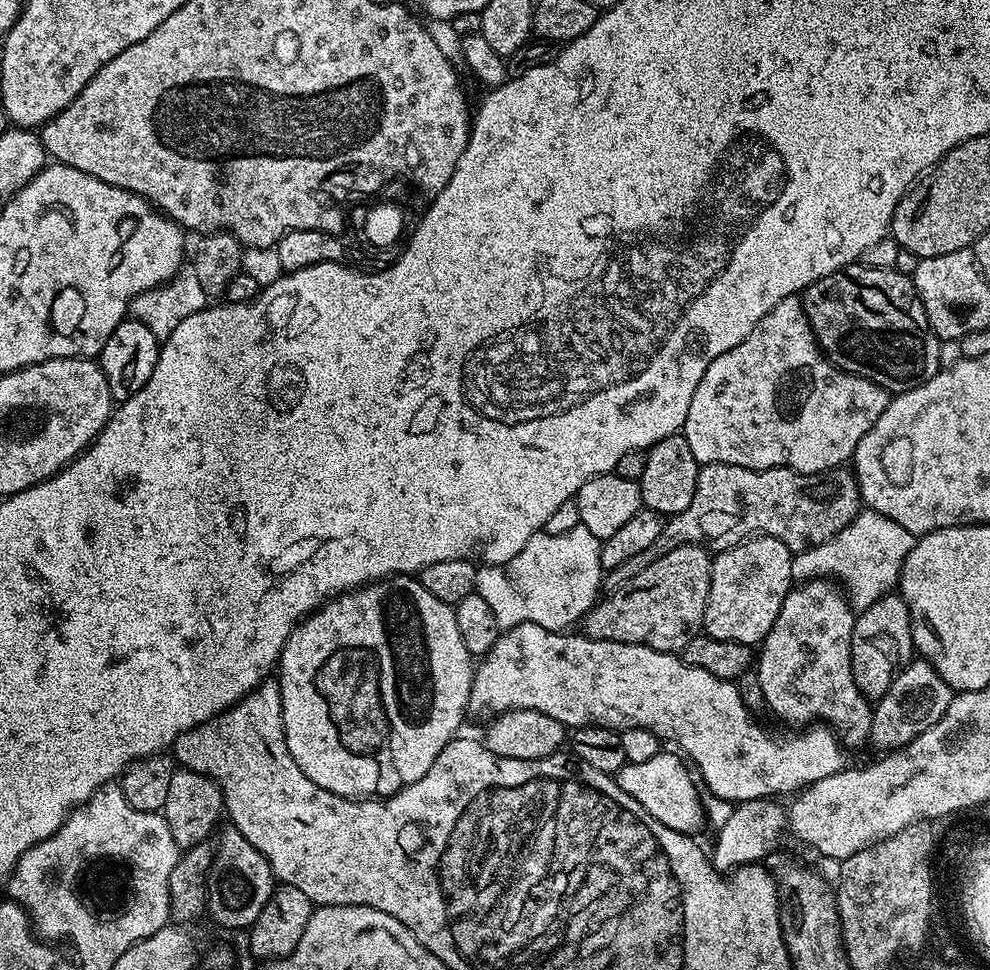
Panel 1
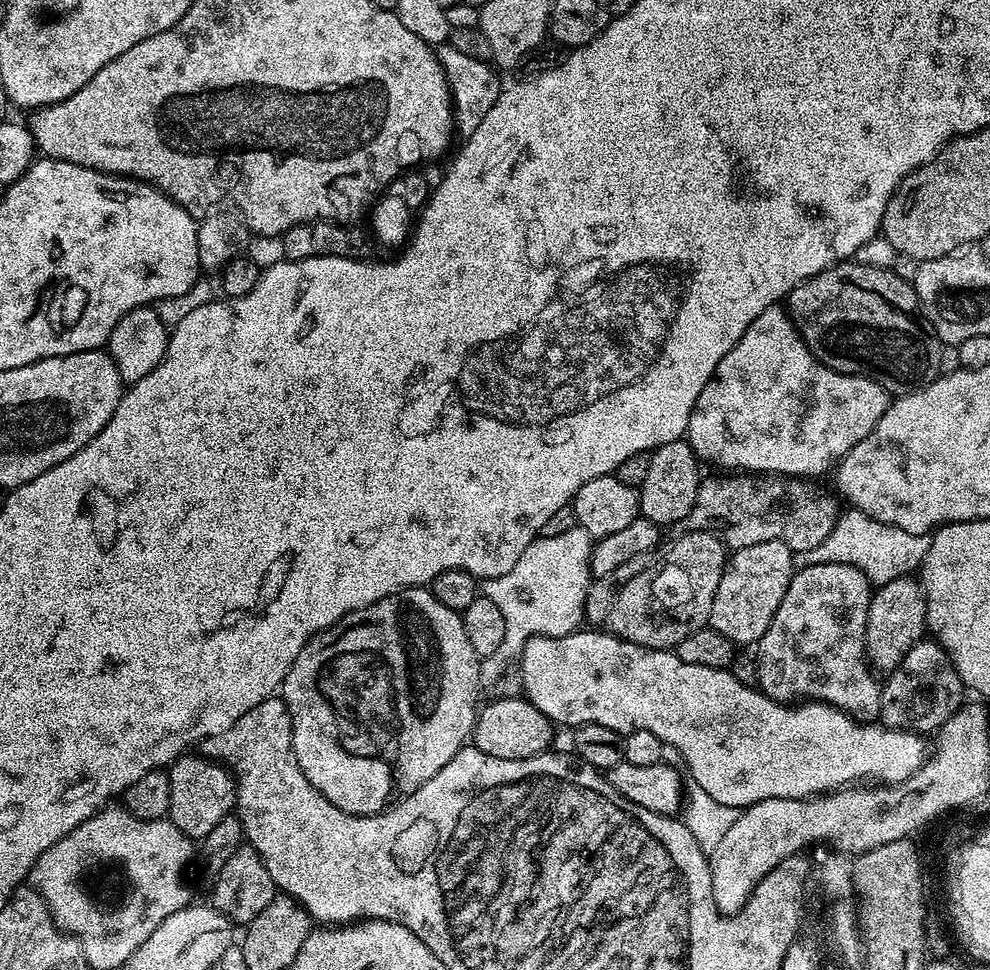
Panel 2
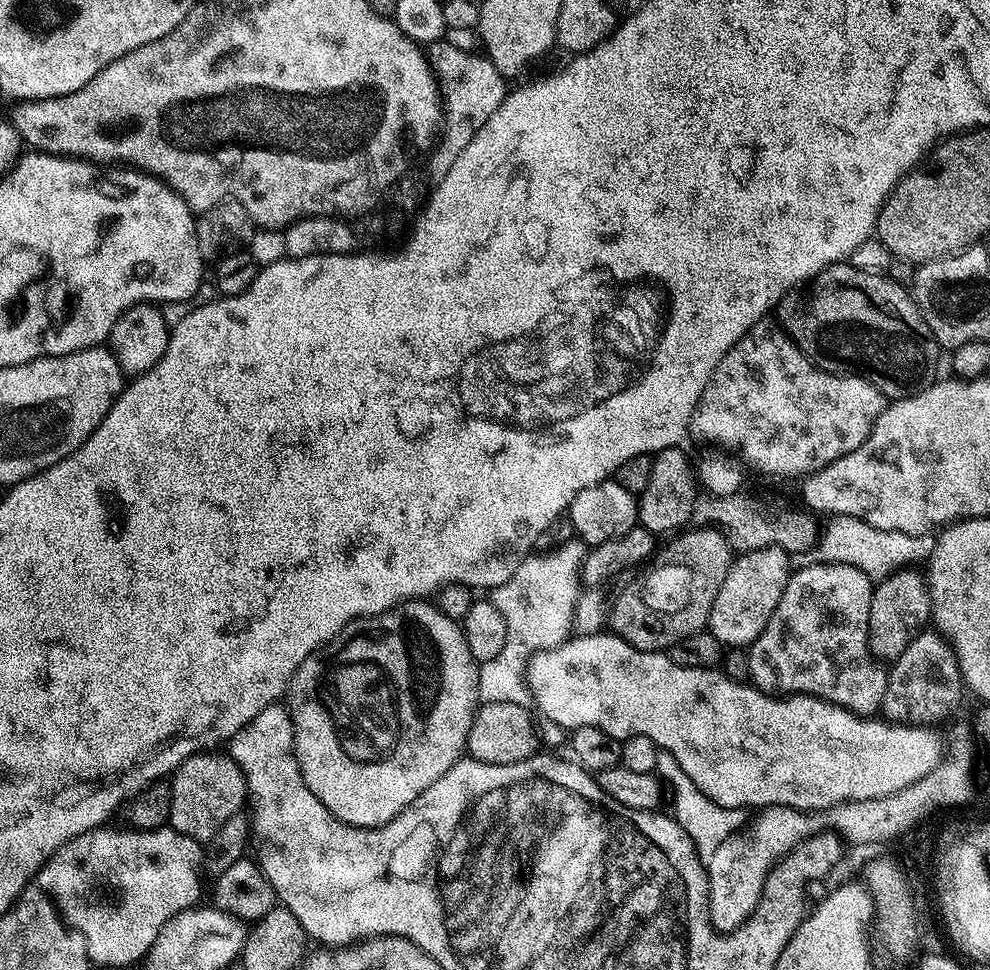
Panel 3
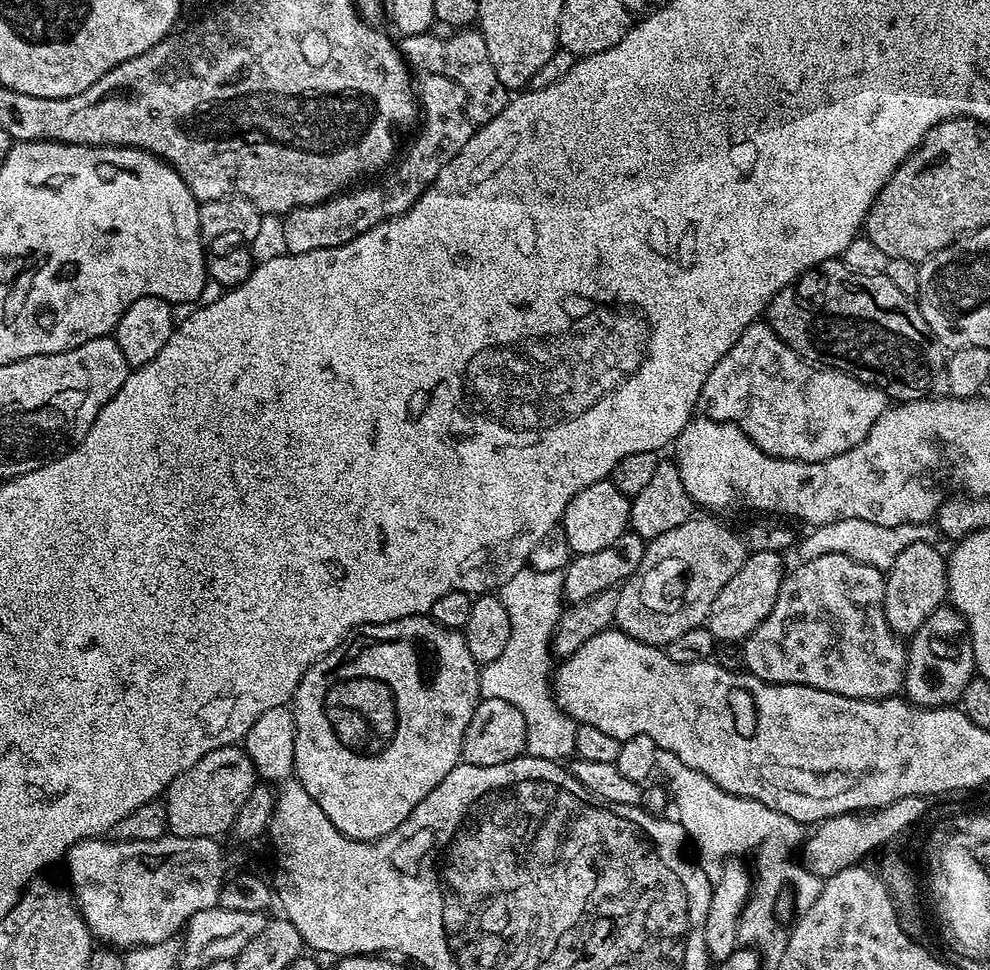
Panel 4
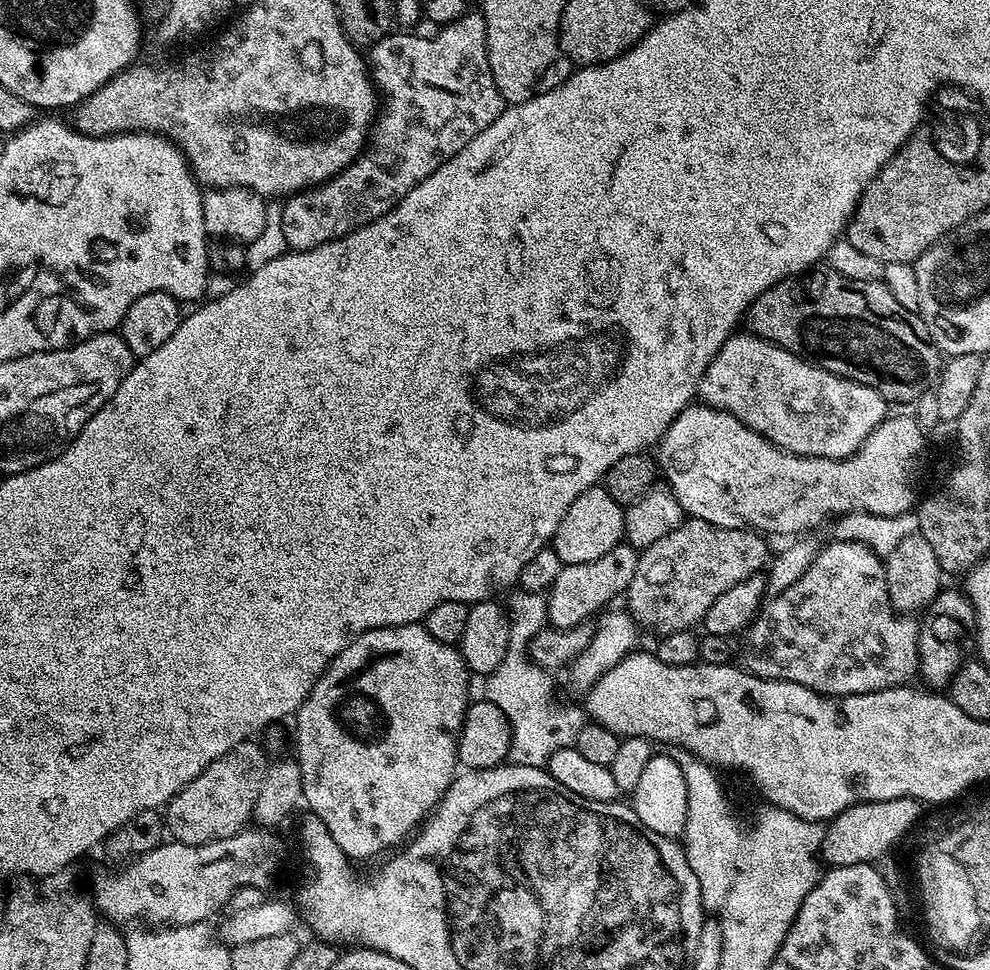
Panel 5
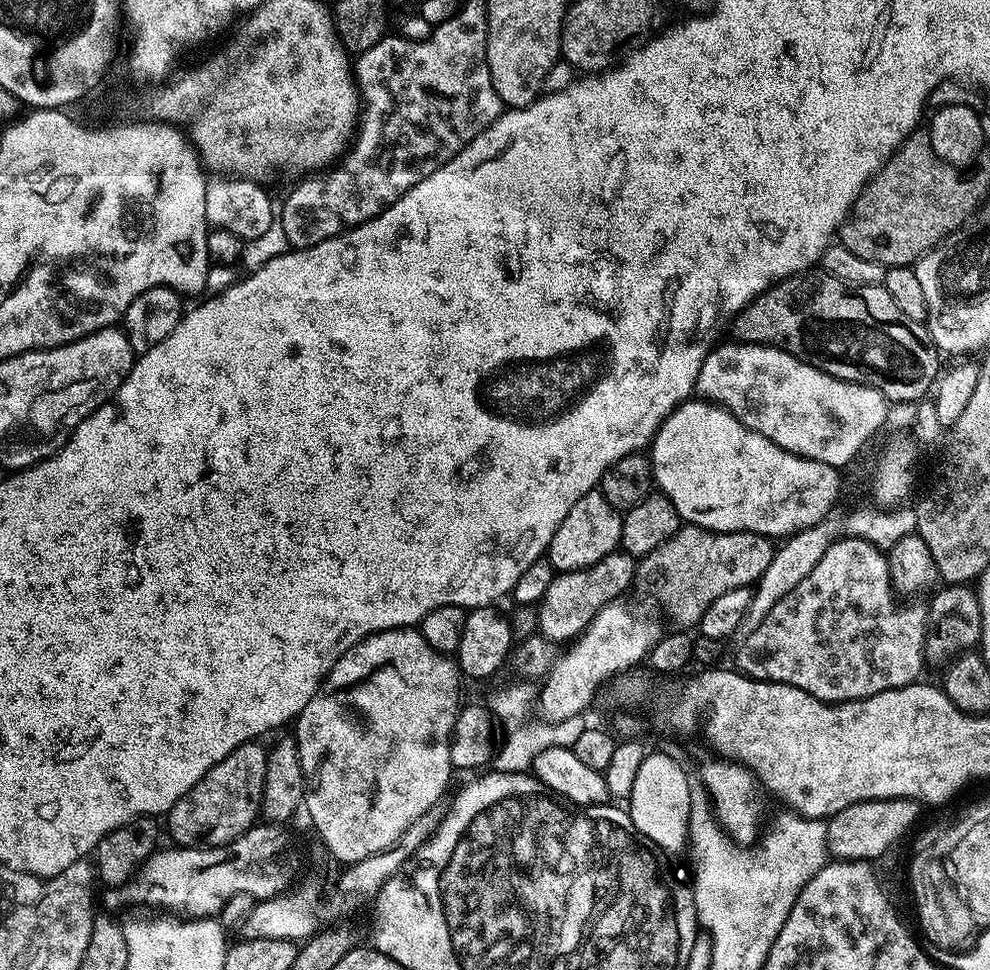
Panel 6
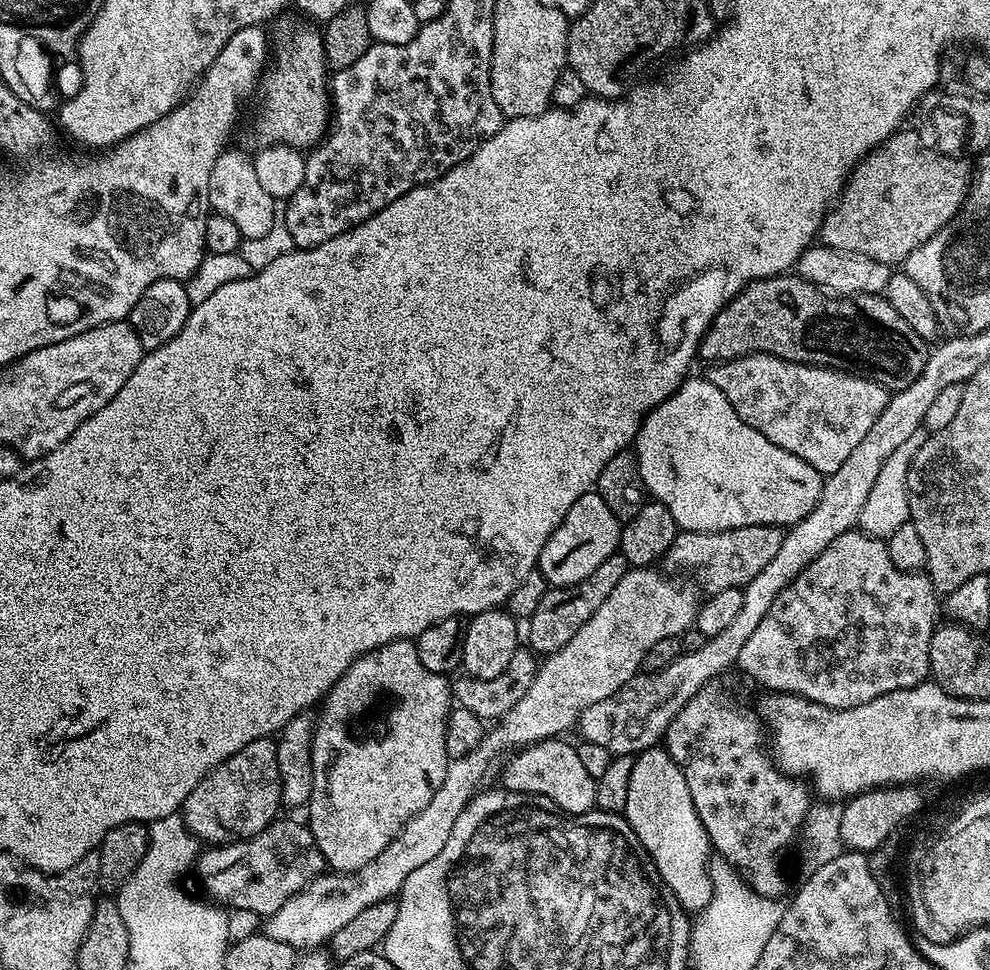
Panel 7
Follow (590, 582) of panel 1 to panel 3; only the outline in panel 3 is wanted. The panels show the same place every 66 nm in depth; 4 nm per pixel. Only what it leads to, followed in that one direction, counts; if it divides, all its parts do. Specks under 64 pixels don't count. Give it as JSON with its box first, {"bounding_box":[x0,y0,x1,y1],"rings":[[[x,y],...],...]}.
{"bounding_box":[478,538,585,706],"rings":[[[574,538],[566,542],[563,547],[555,552],[529,555],[518,566],[518,570],[505,584],[491,589],[490,599],[498,610],[502,610],[502,618],[506,618],[506,646],[502,646],[502,654],[498,658],[486,660],[480,664],[480,681],[478,682],[478,694],[485,704],[490,702],[514,702],[525,706],[533,703],[533,694],[528,687],[526,679],[528,675],[529,661],[539,652],[545,652],[548,648],[557,648],[559,644],[569,639],[573,631],[572,619],[574,618],[574,606],[580,596],[582,585],[580,583],[580,563],[584,561],[585,545],[579,539]]]}

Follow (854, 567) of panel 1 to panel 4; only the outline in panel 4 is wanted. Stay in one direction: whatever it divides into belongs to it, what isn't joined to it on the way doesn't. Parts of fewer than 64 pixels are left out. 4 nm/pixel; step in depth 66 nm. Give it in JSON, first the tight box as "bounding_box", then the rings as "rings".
{"bounding_box":[800,518,937,570],"rings":[[[842,518],[838,522],[822,524],[811,529],[812,532],[800,544],[801,561],[822,558],[822,554],[846,554],[846,558],[887,570],[894,566],[898,554],[906,546],[914,546],[919,540],[935,541],[937,529],[928,524],[903,524],[902,526],[878,526],[878,522],[866,522],[862,518]]]}

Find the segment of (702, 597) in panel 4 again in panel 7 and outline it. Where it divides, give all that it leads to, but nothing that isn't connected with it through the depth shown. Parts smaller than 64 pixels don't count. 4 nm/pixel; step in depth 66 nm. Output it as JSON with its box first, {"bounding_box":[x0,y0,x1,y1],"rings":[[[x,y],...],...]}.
{"bounding_box":[666,524,785,594],"rings":[[[775,524],[742,526],[729,532],[681,531],[670,546],[666,564],[680,572],[700,568],[700,580],[708,594],[731,588],[743,589],[754,574],[759,574],[774,559],[774,554],[778,554],[784,533],[785,529]]]}

